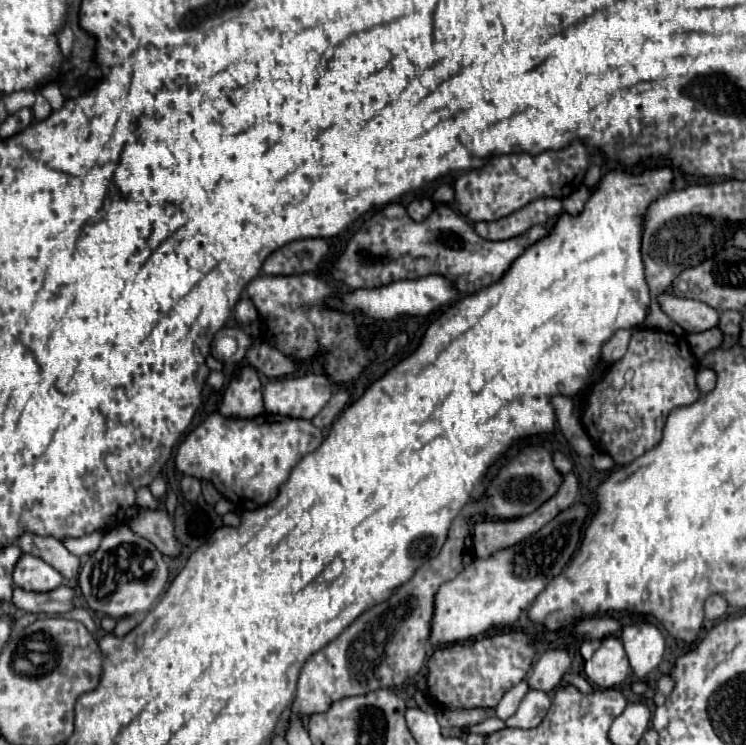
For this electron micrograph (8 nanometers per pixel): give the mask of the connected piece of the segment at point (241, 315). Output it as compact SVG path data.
M243 297L235 307L235 319L237 323L253 323L257 319L257 309L251 299Z

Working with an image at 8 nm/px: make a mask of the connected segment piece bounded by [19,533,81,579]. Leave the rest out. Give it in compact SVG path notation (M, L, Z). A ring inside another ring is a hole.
M25 533L25 537L19 537L19 547L23 549L23 553L35 555L47 561L65 579L75 579L81 569L81 559L77 555L71 555L55 537L39 537L39 535Z

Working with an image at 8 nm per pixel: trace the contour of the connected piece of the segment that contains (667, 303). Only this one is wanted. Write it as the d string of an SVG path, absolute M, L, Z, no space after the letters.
M663 293L659 297L659 303L663 311L677 325L681 325L687 333L703 333L719 325L719 313L701 301L673 297L669 293Z

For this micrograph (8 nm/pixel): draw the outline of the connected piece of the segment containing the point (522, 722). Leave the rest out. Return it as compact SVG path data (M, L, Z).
M529 691L529 693L523 697L523 701L519 703L517 713L515 713L511 719L507 719L505 723L507 723L509 727L533 729L533 727L537 727L537 725L543 721L545 713L549 711L549 705L551 705L551 701L549 701L547 693Z

